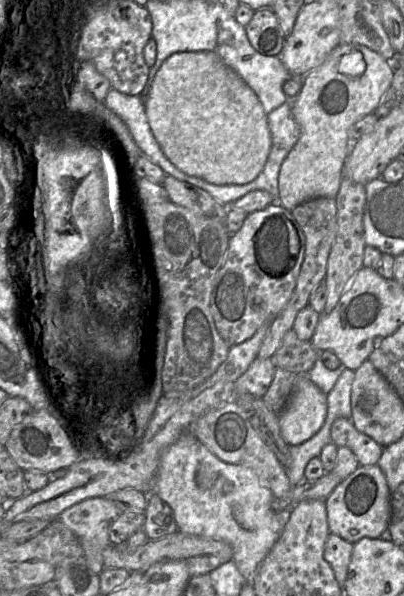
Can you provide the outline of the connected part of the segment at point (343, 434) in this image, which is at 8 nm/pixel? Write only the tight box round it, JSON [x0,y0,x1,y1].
[330,418,383,466]

